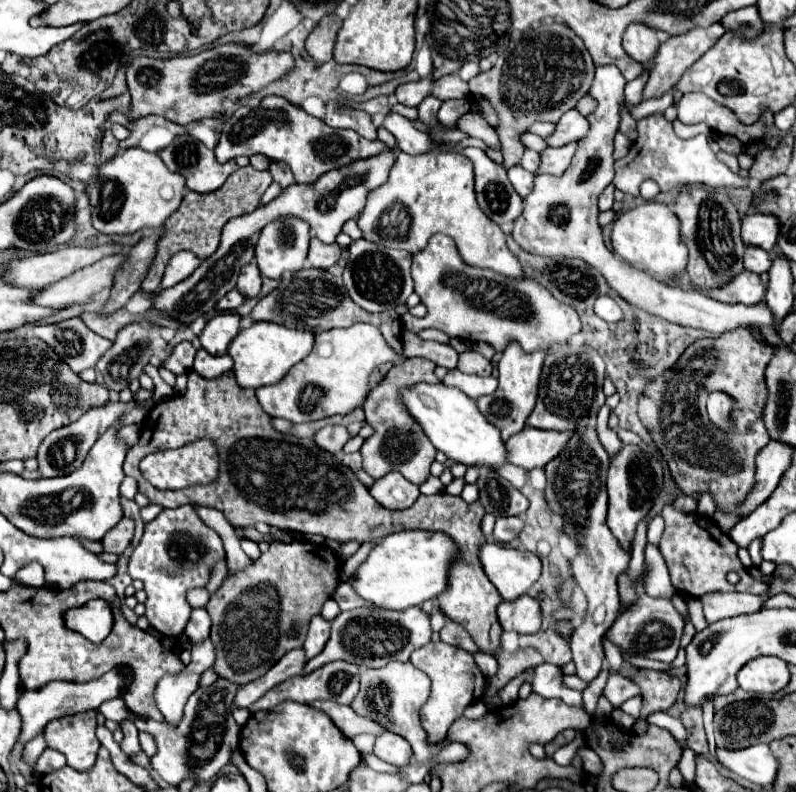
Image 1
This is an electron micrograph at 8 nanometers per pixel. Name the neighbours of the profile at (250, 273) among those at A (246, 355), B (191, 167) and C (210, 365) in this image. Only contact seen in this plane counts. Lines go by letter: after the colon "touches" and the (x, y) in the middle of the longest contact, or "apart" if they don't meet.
A: apart
B: apart
C: apart

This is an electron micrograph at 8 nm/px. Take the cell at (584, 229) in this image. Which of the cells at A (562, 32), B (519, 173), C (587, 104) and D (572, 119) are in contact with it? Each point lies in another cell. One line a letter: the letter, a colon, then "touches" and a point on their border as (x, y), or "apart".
A: touches (593, 79)
B: touches (532, 187)
C: touches (596, 103)
D: touches (587, 130)

